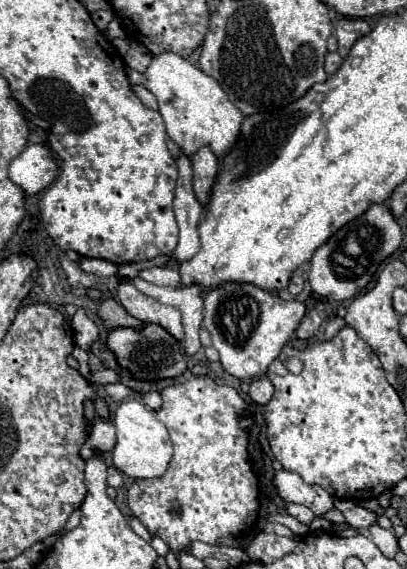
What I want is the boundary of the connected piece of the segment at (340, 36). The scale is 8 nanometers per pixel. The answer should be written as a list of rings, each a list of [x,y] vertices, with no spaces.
[[[343,17],[337,21],[335,25],[335,37],[339,41],[339,55],[341,57],[347,57],[347,53],[351,51],[353,43],[367,35],[371,31],[369,23],[363,21],[363,19],[351,19],[351,17]]]

